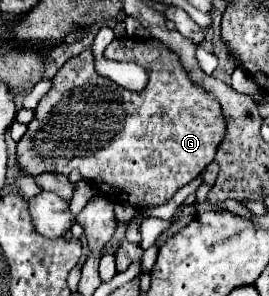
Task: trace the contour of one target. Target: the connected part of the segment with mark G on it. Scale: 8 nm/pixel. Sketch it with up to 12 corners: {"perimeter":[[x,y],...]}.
{"perimeter":[[158,39],[68,59],[18,141],[28,175],[168,203],[212,163],[220,105]]}

